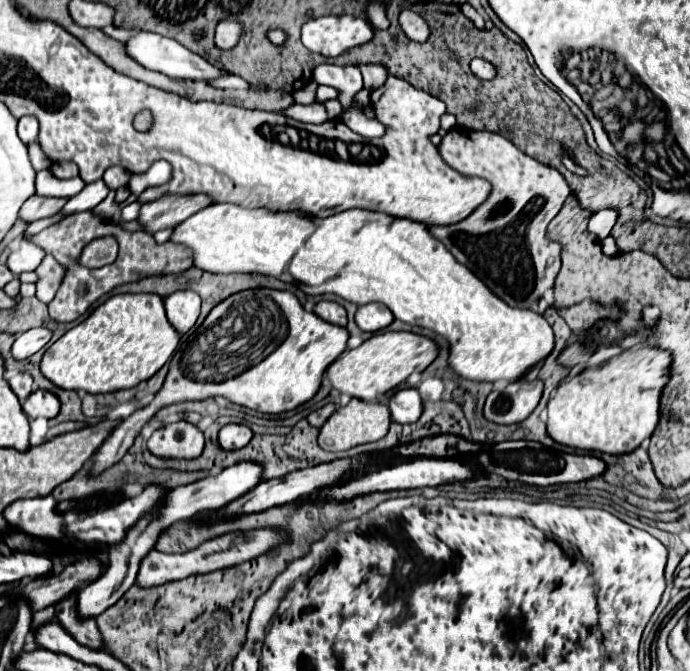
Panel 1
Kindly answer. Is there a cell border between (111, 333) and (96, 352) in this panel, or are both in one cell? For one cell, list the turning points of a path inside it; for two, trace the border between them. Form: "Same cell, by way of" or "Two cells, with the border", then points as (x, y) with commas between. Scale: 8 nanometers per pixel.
Same cell, by way of (94, 336)

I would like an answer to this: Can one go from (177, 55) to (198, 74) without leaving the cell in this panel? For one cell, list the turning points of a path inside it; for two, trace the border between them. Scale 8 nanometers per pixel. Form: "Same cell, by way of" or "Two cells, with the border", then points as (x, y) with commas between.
Same cell, by way of (184, 65)

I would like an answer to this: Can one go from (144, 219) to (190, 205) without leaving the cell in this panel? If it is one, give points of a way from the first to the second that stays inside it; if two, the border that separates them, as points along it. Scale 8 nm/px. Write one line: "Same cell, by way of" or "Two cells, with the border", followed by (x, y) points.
Same cell, by way of (151, 211)

